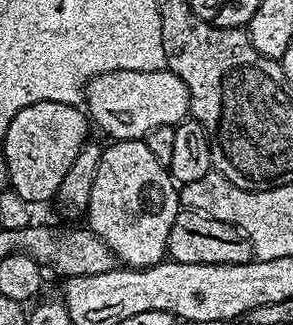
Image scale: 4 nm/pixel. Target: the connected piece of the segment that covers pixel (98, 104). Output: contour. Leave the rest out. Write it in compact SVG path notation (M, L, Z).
M166 67L158 71L106 71L88 82L84 88L83 104L91 124L104 133L109 133L112 141L139 141L147 138L150 131L158 127L177 126L189 116L189 91L178 76Z

